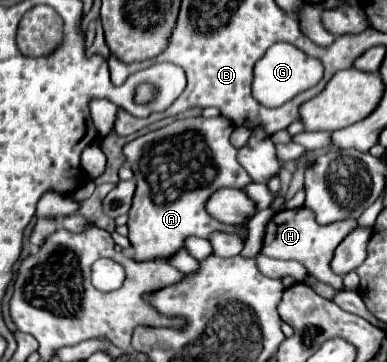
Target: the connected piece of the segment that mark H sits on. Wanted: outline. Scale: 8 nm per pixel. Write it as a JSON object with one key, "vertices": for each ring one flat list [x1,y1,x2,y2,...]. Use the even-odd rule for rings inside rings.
{"vertices":[[305,207,291,209,291,211,285,209,285,211,273,215,273,219,269,221,267,233,265,233,265,243,263,243,261,251,269,257,299,261,307,269,309,275,317,277,323,283,329,283,337,291,343,291,343,279,331,271,329,263,333,259,333,253,335,253,337,245,353,231,355,225,357,225,355,219,345,219,341,223,331,223,329,227,321,227,313,219,313,211,309,211]]}

